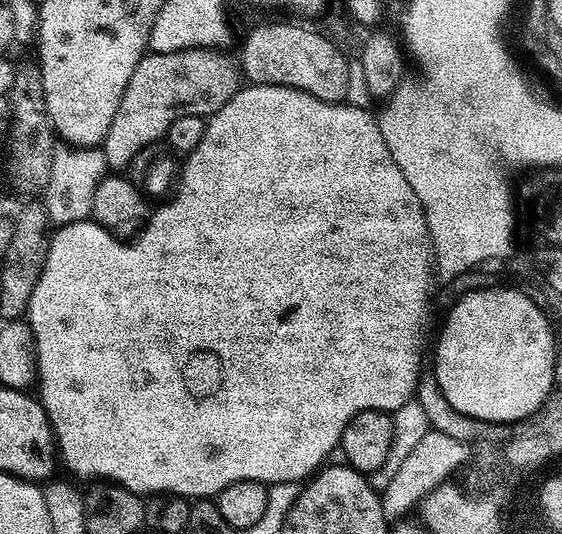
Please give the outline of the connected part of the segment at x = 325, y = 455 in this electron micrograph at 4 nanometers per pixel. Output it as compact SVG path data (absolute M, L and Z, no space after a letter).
M249 84L247 87L241 87L234 95L234 99L226 103L226 107L222 107L207 118L202 143L193 153L187 154L185 161L188 162L185 165L183 162L182 184L175 190L176 198L173 201L165 200L163 202L165 205L157 213L155 210L149 216L144 228L137 236L129 241L121 239L91 219L59 226L51 234L44 270L38 279L38 287L34 287L34 295L28 304L26 320L32 329L32 337L36 340L36 372L38 386L40 385L38 400L44 406L48 422L52 425L52 434L56 437L58 457L63 468L65 465L70 472L77 473L80 477L96 477L92 479L105 479L107 482L122 485L132 493L141 495L177 493L179 497L189 499L215 498L226 487L230 487L230 483L239 481L260 481L267 486L287 481L300 483L311 478L331 458L332 450L339 446L340 436L346 423L350 423L354 415L367 409L394 411L413 400L416 384L420 378L420 366L425 360L424 324L428 321L428 296L432 293L432 277L434 278L432 240L430 231L426 227L426 215L422 211L422 203L418 203L418 195L414 195L410 183L406 183L406 175L402 175L398 163L394 163L386 147L386 139L382 139L379 120L373 114L371 117L366 110L348 104L314 99L314 95L306 95L306 91L298 91L281 85Z

